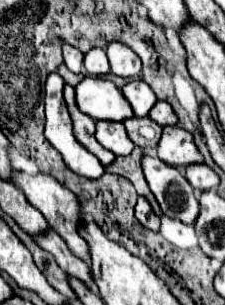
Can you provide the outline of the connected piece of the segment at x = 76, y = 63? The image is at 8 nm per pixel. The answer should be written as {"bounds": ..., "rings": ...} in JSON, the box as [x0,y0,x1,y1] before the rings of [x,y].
{"bounds":[62,41,84,73],"rings":[[[62,41],[62,53],[64,53],[64,63],[72,73],[84,73],[84,65],[82,65],[84,53],[78,47],[72,47],[66,41]]]}

